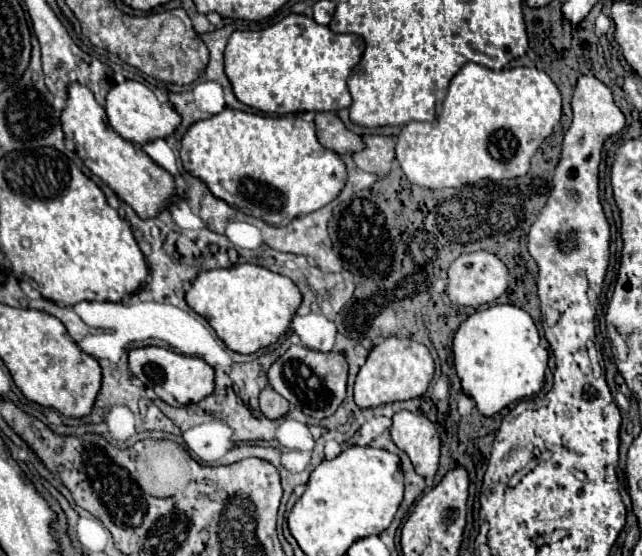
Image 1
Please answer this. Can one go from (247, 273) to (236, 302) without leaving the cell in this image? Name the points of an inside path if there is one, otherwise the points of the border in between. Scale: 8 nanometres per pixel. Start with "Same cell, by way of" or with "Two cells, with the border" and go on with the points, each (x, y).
Same cell, by way of (236, 288)

